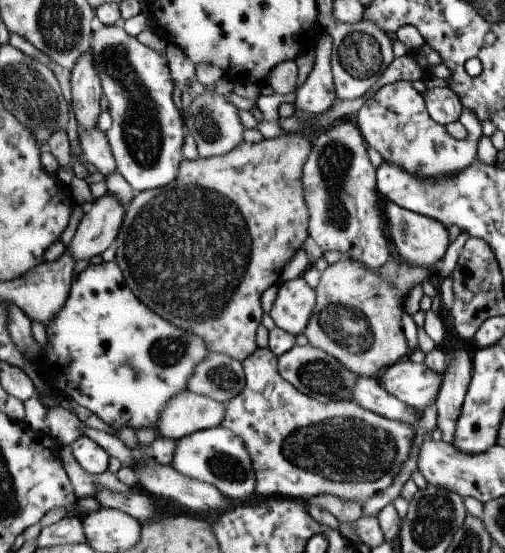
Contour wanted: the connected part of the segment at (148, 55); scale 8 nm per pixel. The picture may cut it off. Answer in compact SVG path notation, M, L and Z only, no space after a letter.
M122 24L104 26L92 36L97 74L110 104L113 124L107 136L118 166L118 172L132 187L143 192L163 188L177 179L185 155L183 144L186 122L173 100L173 80L168 54L159 54L130 36Z

